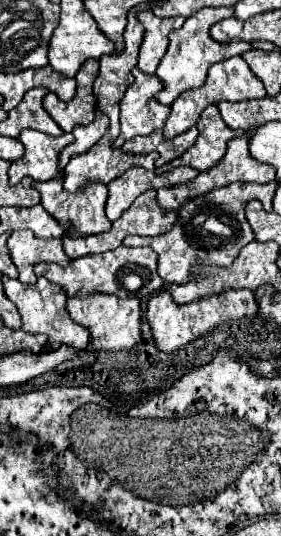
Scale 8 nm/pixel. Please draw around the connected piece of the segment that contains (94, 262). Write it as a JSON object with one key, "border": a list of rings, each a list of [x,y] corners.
{"border":[[[116,247],[114,251],[106,251],[106,253],[98,253],[98,255],[86,255],[86,257],[78,257],[78,259],[72,259],[66,267],[62,265],[56,265],[56,263],[38,263],[36,265],[36,275],[38,277],[46,277],[48,281],[60,285],[70,297],[76,297],[76,295],[88,295],[88,293],[114,293],[118,297],[128,297],[130,293],[122,287],[120,283],[120,277],[122,275],[128,275],[128,273],[138,273],[144,283],[142,287],[134,293],[138,299],[158,291],[162,287],[162,279],[156,271],[156,265],[158,265],[158,255],[150,249],[150,247],[136,247],[136,249],[130,249],[130,247]]]}

